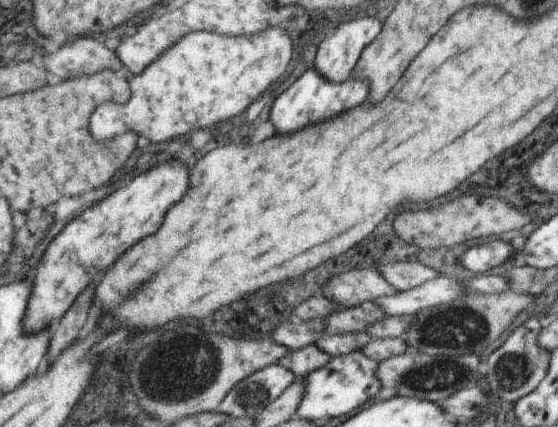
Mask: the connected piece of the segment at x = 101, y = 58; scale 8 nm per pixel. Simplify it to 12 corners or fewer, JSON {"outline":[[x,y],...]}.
{"outline":[[95,36],[73,38],[39,63],[64,79],[124,72]]}

